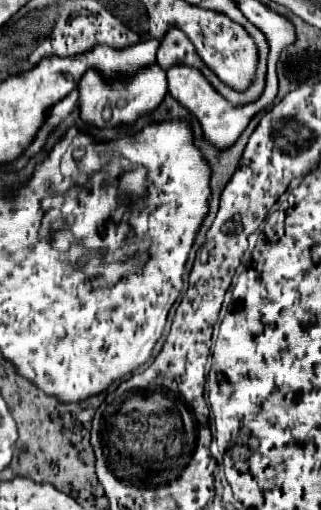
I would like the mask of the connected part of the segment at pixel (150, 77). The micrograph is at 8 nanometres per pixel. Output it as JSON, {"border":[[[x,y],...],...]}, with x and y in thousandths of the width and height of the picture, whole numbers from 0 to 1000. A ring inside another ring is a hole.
{"border":[[[470,125],[445,137],[433,137],[433,145],[408,149],[402,157],[371,157],[352,165],[327,165],[327,157],[308,141],[271,137],[246,161],[246,227],[259,239],[290,243],[296,251],[402,247],[402,243],[421,243],[433,227],[483,216],[502,204],[514,184],[520,184],[520,149],[508,145],[508,137],[489,125]],[[327,208],[346,208],[340,239],[327,239],[315,227]]]}

